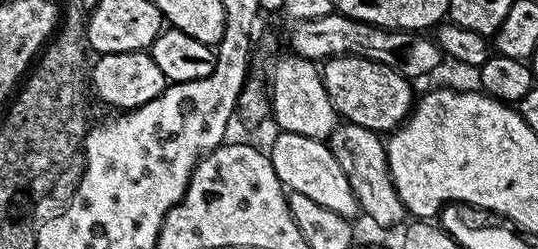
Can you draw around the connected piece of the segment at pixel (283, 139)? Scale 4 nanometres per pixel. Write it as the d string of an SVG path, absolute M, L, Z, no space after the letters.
M279 131L276 134L269 156L279 182L292 193L309 195L313 203L321 203L321 207L329 207L329 211L337 211L348 219L354 218L354 213L360 212L359 204L353 195L353 187L349 187L349 179L345 179L345 171L341 171L337 159L333 159L330 144L296 133Z

